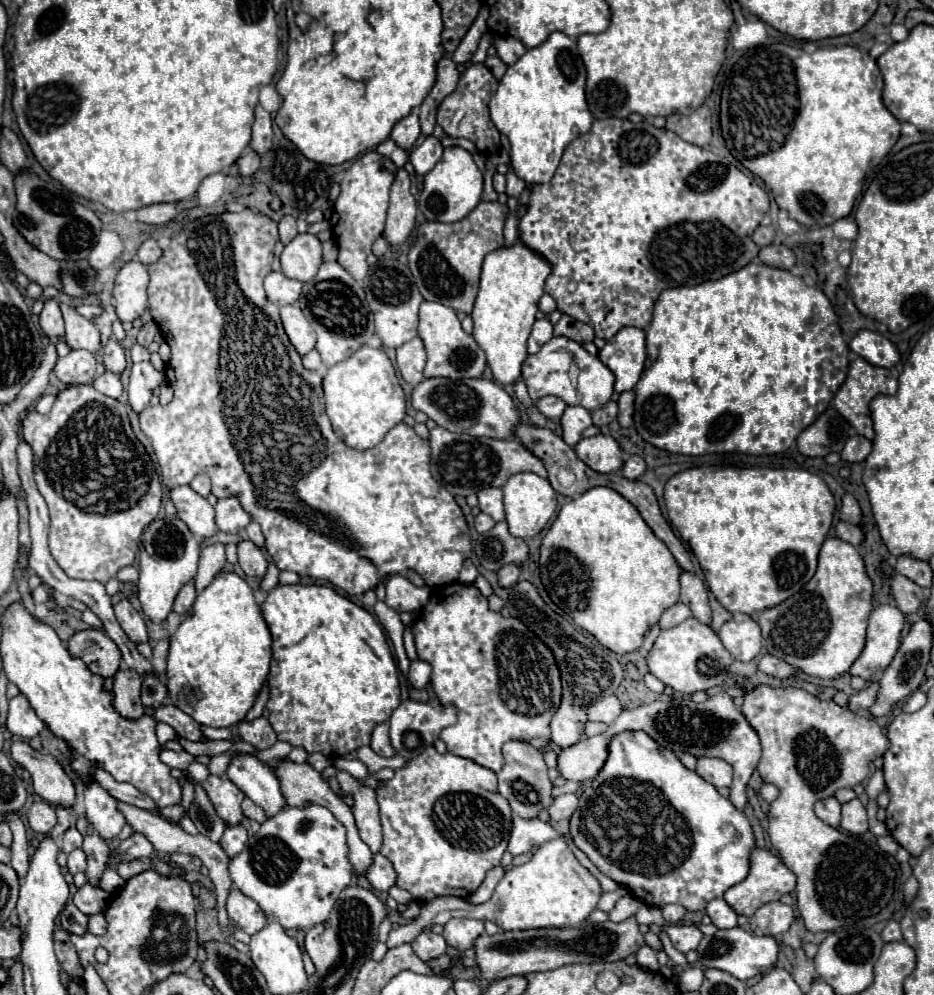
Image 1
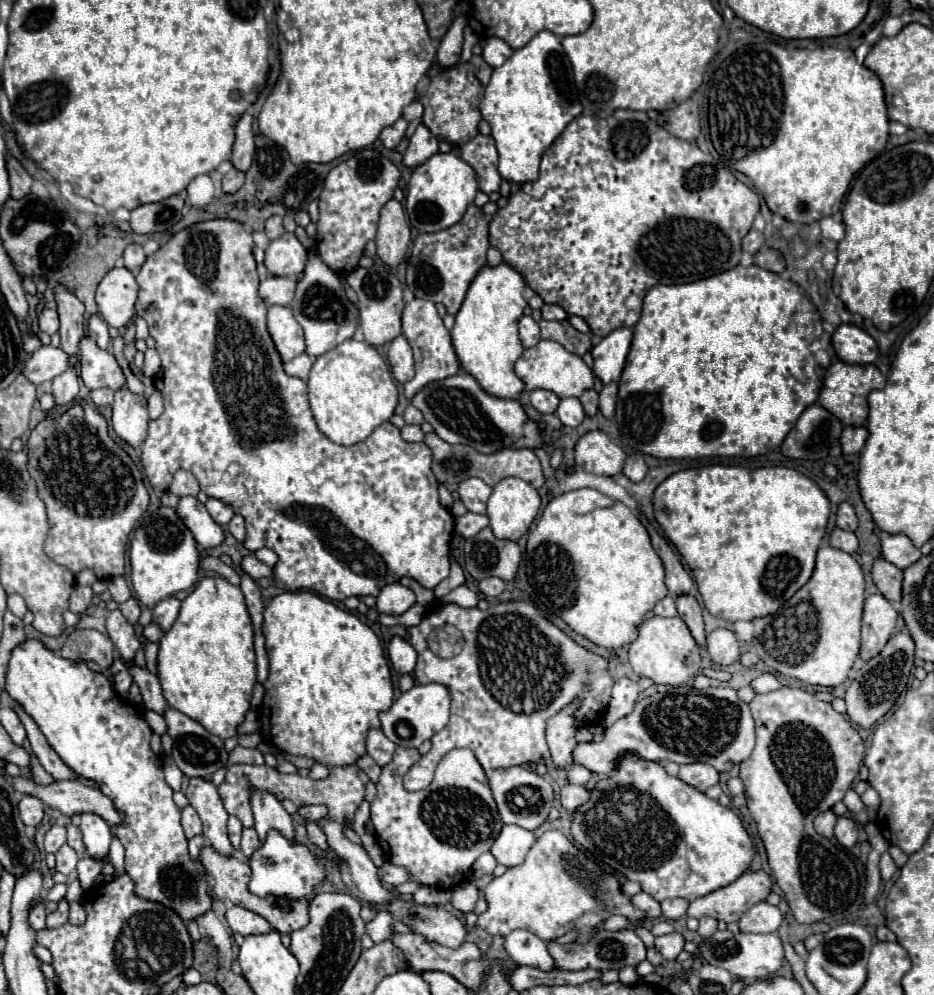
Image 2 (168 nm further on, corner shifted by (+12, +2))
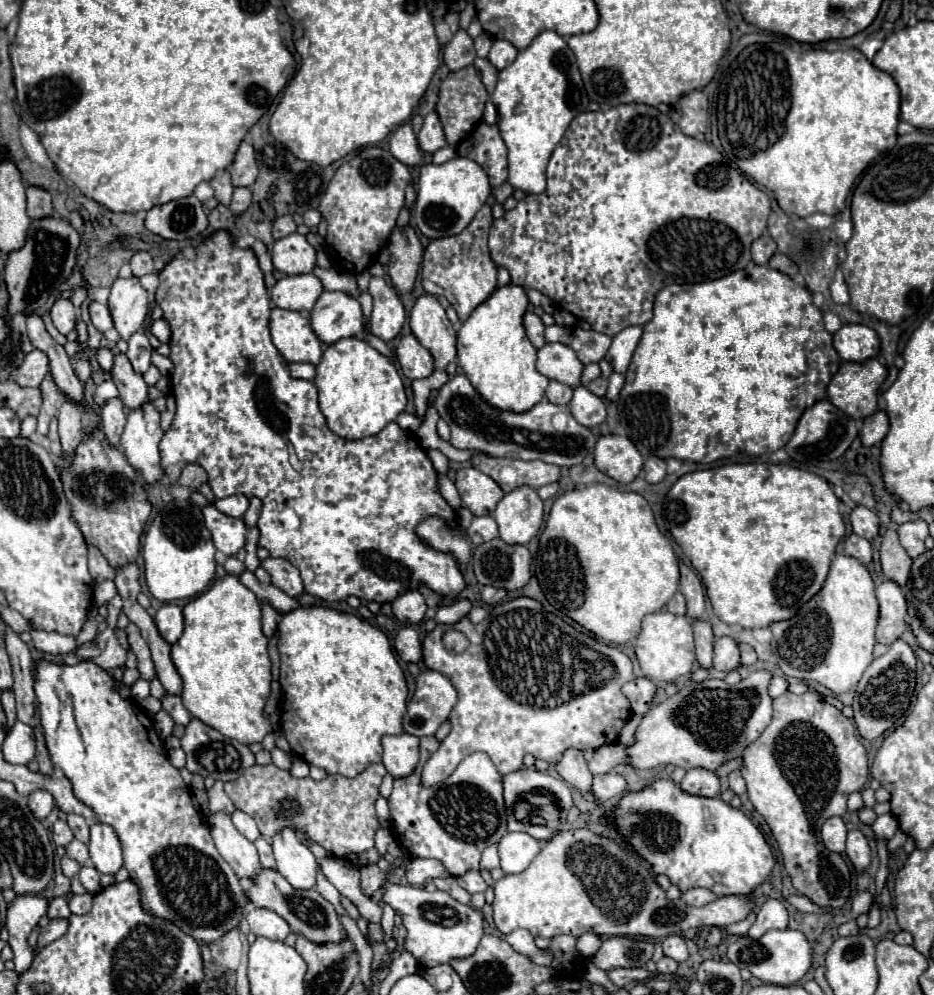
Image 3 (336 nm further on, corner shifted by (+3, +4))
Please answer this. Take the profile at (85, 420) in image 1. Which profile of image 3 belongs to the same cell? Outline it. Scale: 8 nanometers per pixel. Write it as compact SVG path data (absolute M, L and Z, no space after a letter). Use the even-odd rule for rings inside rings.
M95 430L91 436L83 436L81 446L75 450L75 460L69 462L63 456L63 462L67 468L61 472L61 480L73 506L73 518L77 520L85 540L99 546L113 568L133 562L139 554L141 534L151 514L151 504L141 476L125 462L121 450L107 444L101 430Z

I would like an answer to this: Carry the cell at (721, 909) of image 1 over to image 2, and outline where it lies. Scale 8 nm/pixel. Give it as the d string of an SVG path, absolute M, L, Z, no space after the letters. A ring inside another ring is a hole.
M702 916L700 918L700 926L698 926L698 934L702 938L706 938L706 936L712 936L712 932L716 932L716 928L718 928L718 920L716 918Z

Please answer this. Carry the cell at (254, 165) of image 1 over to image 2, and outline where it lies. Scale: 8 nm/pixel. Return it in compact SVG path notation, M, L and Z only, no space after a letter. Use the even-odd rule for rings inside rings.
M230 168L230 172L222 180L224 192L236 192L244 184L244 172L238 168Z

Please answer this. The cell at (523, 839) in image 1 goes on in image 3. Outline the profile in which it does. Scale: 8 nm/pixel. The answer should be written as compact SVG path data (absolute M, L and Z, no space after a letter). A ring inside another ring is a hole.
M509 832L499 840L501 870L505 874L523 872L537 854L539 854L539 842L535 838L529 838L529 834Z

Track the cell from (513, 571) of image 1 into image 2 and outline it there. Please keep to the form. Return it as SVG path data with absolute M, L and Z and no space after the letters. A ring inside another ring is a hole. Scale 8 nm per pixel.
M488 576L484 580L480 580L480 592L484 596L490 596L490 598L496 598L502 590L504 590L504 580L498 578L498 576Z

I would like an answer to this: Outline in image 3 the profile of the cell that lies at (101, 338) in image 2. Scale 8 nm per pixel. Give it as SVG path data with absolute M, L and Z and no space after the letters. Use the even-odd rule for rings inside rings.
M91 302L91 304L89 304L89 316L91 316L93 326L95 326L99 332L105 332L105 330L113 328L113 318L111 318L109 308L107 308L105 304Z

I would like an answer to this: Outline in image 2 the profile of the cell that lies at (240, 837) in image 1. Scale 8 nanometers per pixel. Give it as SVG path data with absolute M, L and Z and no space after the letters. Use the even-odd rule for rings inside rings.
M230 816L230 820L228 820L228 836L230 836L230 842L232 842L232 846L234 846L234 856L236 856L238 860L244 860L244 854L242 854L242 850L240 850L240 834L242 834L242 824L240 824L240 820L238 820L236 816Z

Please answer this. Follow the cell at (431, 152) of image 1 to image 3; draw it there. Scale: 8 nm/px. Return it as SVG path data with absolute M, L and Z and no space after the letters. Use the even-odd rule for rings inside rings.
M429 112L429 114L425 116L423 128L421 128L421 132L417 134L417 138L419 138L419 148L421 148L423 152L429 152L429 154L437 152L439 148L443 148L443 146L447 144L445 134L443 134L443 126L441 126L441 122L439 122L437 112Z

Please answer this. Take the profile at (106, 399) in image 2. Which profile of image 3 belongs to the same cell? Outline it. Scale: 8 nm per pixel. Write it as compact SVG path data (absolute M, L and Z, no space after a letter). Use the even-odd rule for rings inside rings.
M113 398L105 404L105 408L101 410L101 420L103 420L103 434L109 440L109 446L119 448L119 438L121 432L125 428L125 420L127 418L127 410L125 406L121 406L119 398Z

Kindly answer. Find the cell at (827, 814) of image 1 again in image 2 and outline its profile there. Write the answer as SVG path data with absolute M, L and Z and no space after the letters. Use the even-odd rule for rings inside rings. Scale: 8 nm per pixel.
M832 810L820 812L820 814L814 818L814 828L816 828L816 832L822 834L822 836L826 836L826 838L832 838L834 824L836 824L836 814L834 814Z

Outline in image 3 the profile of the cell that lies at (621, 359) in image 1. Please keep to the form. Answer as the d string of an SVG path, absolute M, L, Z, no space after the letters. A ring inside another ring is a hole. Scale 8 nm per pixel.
M629 326L629 328L621 330L617 336L613 336L613 344L611 344L605 360L613 366L615 372L623 374L627 370L631 356L641 340L641 334L643 334L641 326Z

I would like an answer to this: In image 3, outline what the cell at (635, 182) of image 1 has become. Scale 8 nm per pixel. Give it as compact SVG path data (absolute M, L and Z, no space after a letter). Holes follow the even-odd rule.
M621 104L605 112L583 112L573 118L561 144L555 148L547 164L547 190L543 194L531 194L523 198L513 210L505 212L503 218L493 222L489 232L489 250L495 266L503 266L509 270L513 284L539 290L541 294L549 296L555 304L565 304L559 308L571 312L577 318L587 320L593 326L593 330L603 332L607 336L615 336L627 326L643 326L653 318L653 300L663 286L673 282L695 284L703 280L715 280L745 268L751 262L751 252L749 252L751 242L765 232L769 212L771 212L769 196L761 192L757 186L753 186L749 180L745 180L741 172L729 168L723 162L723 156L717 148L685 136L675 128L669 116L661 114L653 106Z

